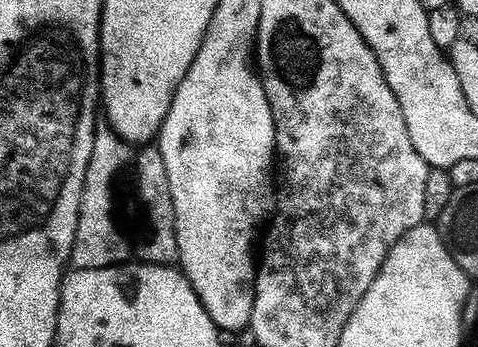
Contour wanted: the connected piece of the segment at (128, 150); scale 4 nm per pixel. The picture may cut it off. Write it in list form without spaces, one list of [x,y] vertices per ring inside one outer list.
[[[110,131],[100,132],[93,143],[91,162],[85,175],[75,246],[71,252],[71,265],[75,269],[108,269],[125,265],[132,260],[133,249],[115,226],[115,176],[133,161],[133,149]]]

